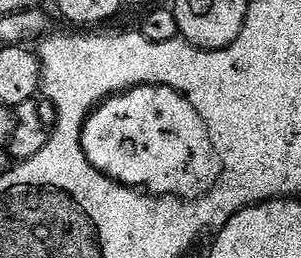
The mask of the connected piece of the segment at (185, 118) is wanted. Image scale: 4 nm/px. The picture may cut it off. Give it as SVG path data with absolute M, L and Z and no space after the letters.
M149 85L117 93L94 109L81 131L83 154L96 169L118 184L144 190L150 195L174 196L193 202L208 195L218 185L221 167L214 154L214 144L206 123L188 99L173 88Z

